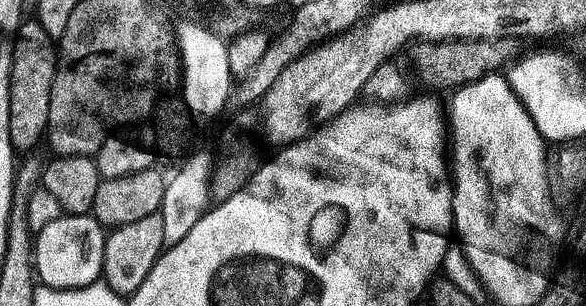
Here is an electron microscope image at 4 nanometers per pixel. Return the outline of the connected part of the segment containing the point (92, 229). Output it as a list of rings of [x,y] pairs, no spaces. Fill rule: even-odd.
[[[93,215],[71,216],[65,222],[48,226],[34,240],[33,263],[37,279],[48,288],[87,288],[99,283],[106,266],[107,239],[107,229]]]

